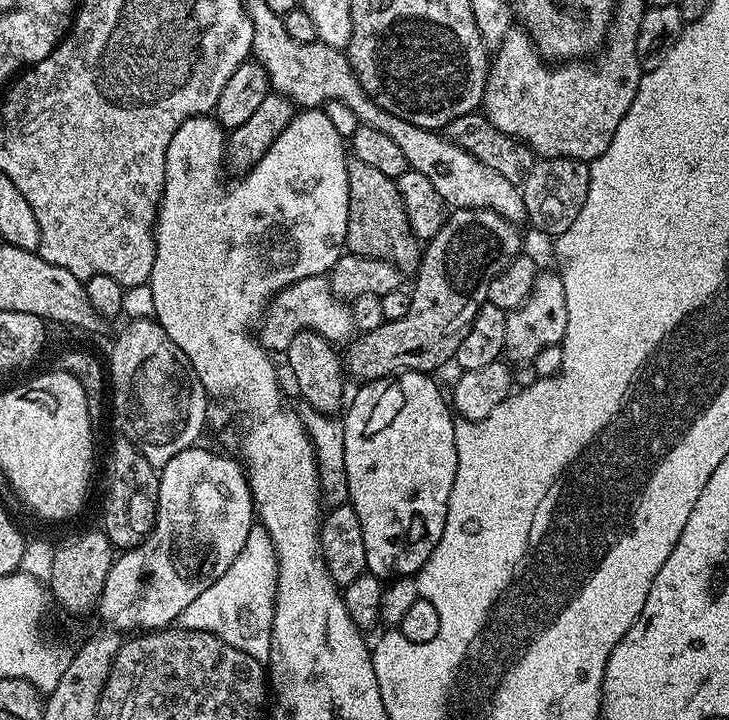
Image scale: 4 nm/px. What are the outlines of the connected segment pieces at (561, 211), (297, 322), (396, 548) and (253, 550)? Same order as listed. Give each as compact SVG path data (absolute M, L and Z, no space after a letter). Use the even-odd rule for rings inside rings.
M540 158L533 163L532 169L524 175L522 191L526 206L526 220L535 231L544 232L553 238L560 236L570 226L574 226L574 218L578 218L578 210L582 210L582 202L586 202L586 194L590 190L589 165L582 160L562 158Z
M327 275L302 278L296 284L289 284L275 300L279 302L280 308L269 307L266 312L272 317L272 336L268 336L272 344L284 344L284 340L293 340L297 333L305 330L316 332L329 342L348 342L353 339L351 307L332 295Z
M397 372L394 376L384 376L380 380L370 380L359 385L352 405L343 413L344 430L344 465L346 466L346 496L353 510L358 514L358 522L362 522L362 542L366 542L366 569L379 578L412 578L420 571L420 567L428 562L430 554L438 546L446 526L446 510L450 502L450 490L454 486L454 474L458 470L458 450L456 449L456 425L453 409L449 401L440 393L438 385L432 381L431 375L423 372Z
M254 526L228 569L219 573L212 583L204 587L202 594L190 602L185 620L199 628L216 629L216 632L240 645L246 654L250 654L250 658L267 661L272 641L277 582L278 561L274 542L264 528Z

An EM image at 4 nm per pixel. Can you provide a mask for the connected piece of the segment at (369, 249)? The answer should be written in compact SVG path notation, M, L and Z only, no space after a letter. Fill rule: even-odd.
M355 158L348 162L348 225L344 239L347 251L354 256L369 256L385 260L400 269L401 273L412 274L419 269L422 244L408 225L404 203L395 179L382 170Z

